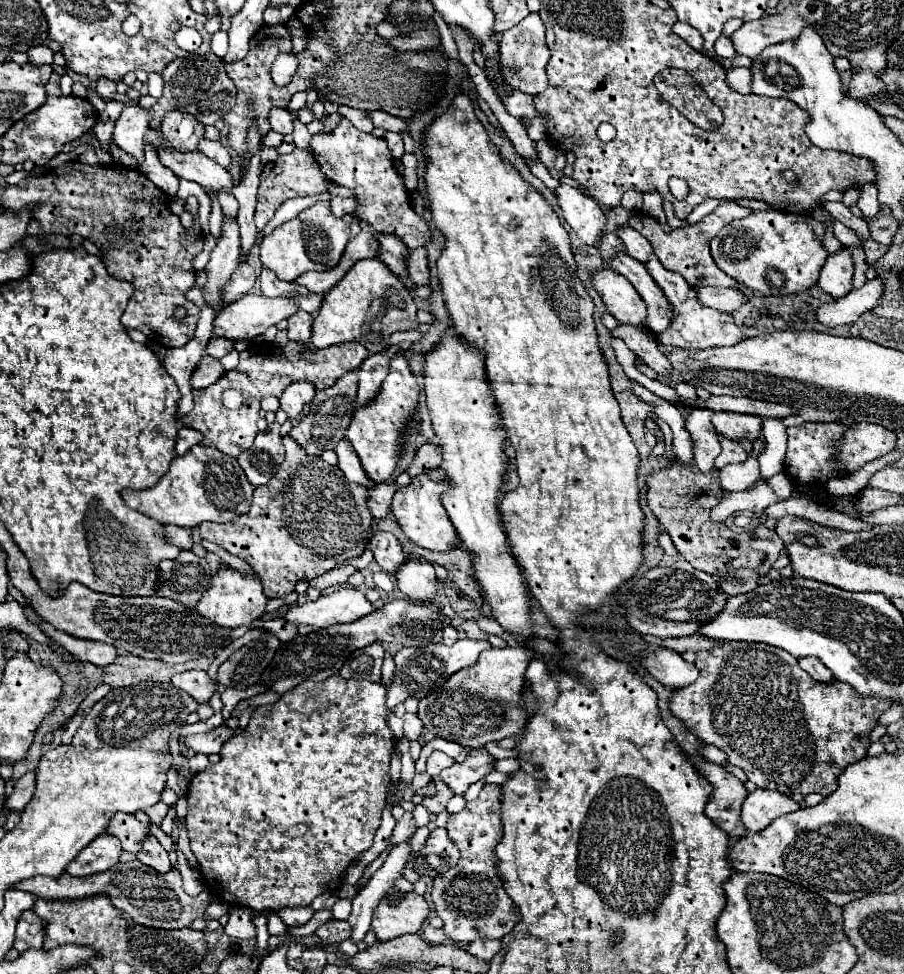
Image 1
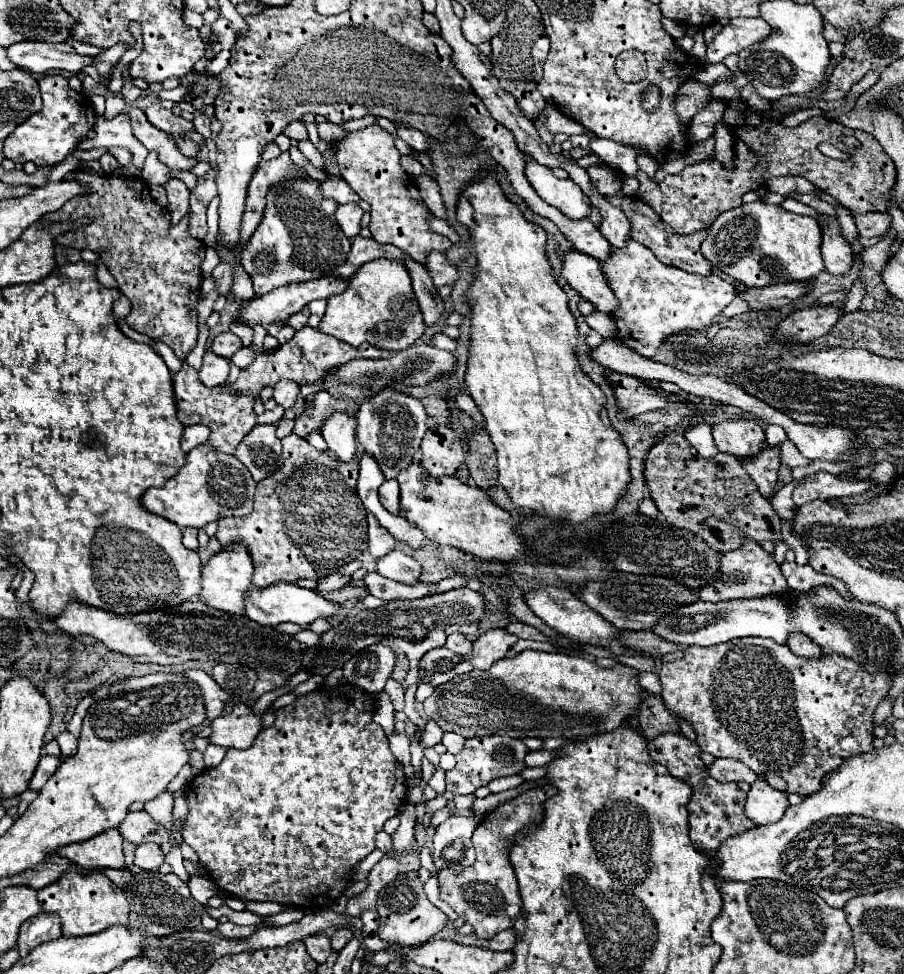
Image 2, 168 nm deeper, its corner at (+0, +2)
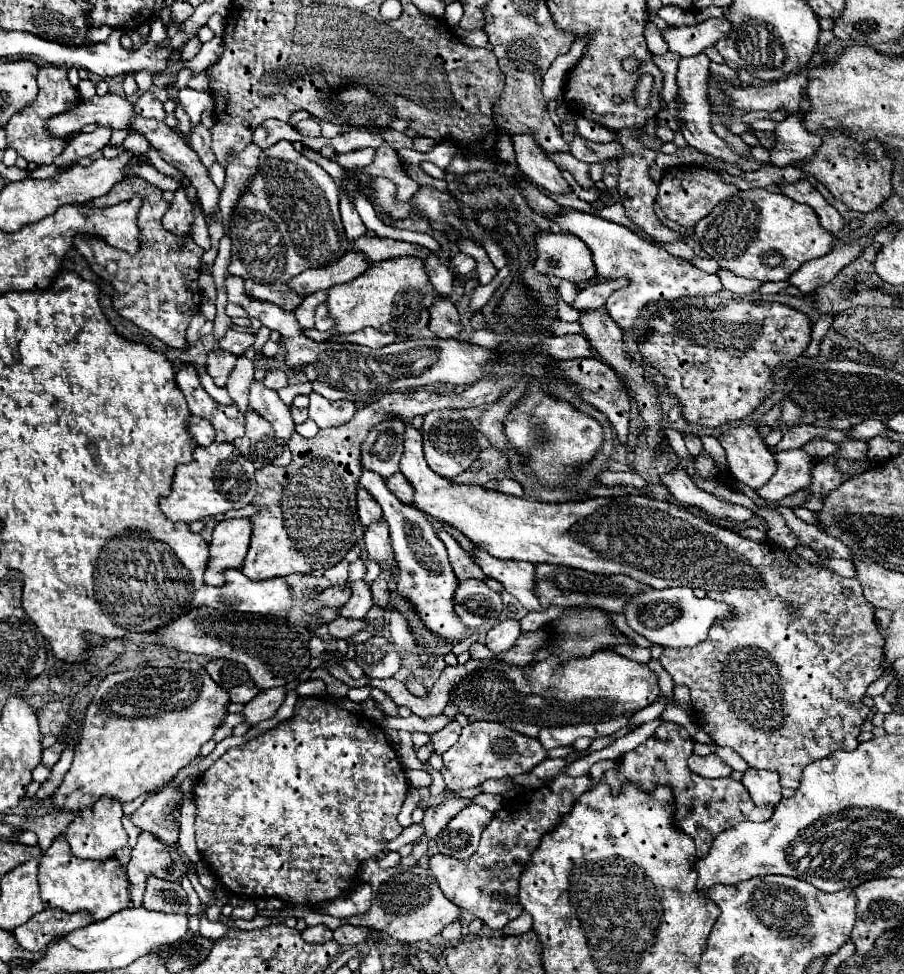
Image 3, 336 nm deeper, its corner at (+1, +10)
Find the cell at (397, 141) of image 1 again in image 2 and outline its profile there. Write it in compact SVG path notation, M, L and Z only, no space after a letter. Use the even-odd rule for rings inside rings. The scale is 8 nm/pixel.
M402 156L402 158L400 158L400 164L402 164L402 168L404 168L408 174L412 174L412 176L422 176L422 174L424 174L424 166L422 166L418 160L410 158L410 156Z

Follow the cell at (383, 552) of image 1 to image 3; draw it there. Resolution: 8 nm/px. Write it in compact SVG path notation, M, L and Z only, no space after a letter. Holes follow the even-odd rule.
M363 488L357 490L357 508L359 508L359 520L361 520L363 526L371 526L371 524L383 520L383 514L381 514L379 504Z

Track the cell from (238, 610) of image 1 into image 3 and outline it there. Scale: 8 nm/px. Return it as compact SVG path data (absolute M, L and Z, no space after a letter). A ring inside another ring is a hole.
M247 518L221 520L213 528L213 540L209 544L209 562L205 582L211 586L223 586L223 572L227 568L241 568L249 550L251 522Z

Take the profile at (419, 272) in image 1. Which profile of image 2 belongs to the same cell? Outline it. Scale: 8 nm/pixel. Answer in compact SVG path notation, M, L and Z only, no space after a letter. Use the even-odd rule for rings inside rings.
M432 252L430 258L428 258L428 264L426 264L426 270L430 274L430 278L434 280L436 288L440 286L446 286L446 284L454 284L460 274L458 274L458 268L440 252Z

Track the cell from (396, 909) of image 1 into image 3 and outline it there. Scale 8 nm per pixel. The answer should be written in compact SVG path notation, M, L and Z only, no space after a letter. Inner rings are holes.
M365 860L363 866L359 868L361 880L369 882L373 886L373 904L371 910L363 916L355 916L353 924L355 926L367 926L367 928L375 928L381 930L385 934L389 934L395 940L407 942L407 944L415 944L421 940L431 940L433 936L437 936L449 922L455 922L461 918L459 908L447 900L439 888L439 884L435 882L435 878L431 876L431 872L425 866L395 866L395 868L379 868L375 860Z

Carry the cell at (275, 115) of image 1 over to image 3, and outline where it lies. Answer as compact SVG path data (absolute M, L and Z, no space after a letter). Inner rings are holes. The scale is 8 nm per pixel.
M307 118L307 120L297 122L297 124L295 124L295 130L297 130L301 136L309 136L309 138L321 136L321 128L319 128L319 124L317 124L313 118Z

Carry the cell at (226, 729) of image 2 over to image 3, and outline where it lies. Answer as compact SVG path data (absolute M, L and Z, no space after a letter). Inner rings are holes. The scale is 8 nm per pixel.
M269 688L259 692L259 696L255 696L251 702L247 702L241 714L247 724L257 724L261 720L271 718L283 704L283 700L285 700L285 688Z

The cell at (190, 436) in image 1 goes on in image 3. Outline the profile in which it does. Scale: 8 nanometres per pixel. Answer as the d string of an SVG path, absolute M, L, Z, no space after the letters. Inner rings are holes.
M191 416L189 420L189 432L193 436L193 440L201 446L201 444L211 444L213 438L215 438L215 432L213 432L213 426L203 420L203 418L197 418L197 416Z

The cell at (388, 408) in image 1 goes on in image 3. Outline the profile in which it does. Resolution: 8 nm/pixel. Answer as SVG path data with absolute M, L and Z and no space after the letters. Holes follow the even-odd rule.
M363 470L359 478L359 486L365 488L379 502L383 510L383 518L389 524L395 562L401 570L397 592L413 602L423 624L431 632L435 632L443 640L461 640L465 636L467 626L459 620L459 616L453 610L453 592L459 582L451 570L447 550L439 540L433 524L427 520L427 516L421 510L417 510L415 506L405 506L395 494L391 494L385 486L385 480L381 476L375 476L375 472Z

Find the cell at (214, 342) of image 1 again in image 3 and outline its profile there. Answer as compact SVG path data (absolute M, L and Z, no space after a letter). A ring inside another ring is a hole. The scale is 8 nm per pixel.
M229 330L229 332L223 336L223 340L217 342L217 346L219 346L221 350L227 350L227 352L235 354L235 356L241 356L241 354L245 354L245 350L247 350L253 342L255 342L255 336L253 336L253 334Z

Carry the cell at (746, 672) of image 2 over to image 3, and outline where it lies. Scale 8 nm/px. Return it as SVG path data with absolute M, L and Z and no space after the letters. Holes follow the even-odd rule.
M407 424L407 432L405 432L405 442L403 442L405 450L403 450L403 458L401 458L401 474L407 478L407 482L411 482L411 486L415 488L415 496L413 496L413 506L421 512L425 512L427 516L445 522L453 528L457 528L463 536L467 536L477 548L483 548L485 552L489 552L495 558L505 558L505 560L525 560L531 564L559 564L559 566L569 566L569 568L581 568L587 572L595 572L595 574L629 574L631 578L651 586L651 588L675 588L675 586L687 586L687 588L703 588L707 590L707 596L719 602L727 602L731 608L735 608L735 616L731 620L719 620L711 626L709 636L705 642L693 646L693 648L665 648L659 662L661 666L671 674L675 686L687 686L691 690L691 704L693 704L693 712L697 718L697 724L713 738L715 744L719 746L729 746L731 750L735 750L751 768L763 768L763 770L773 770L781 776L781 786L785 788L793 788L797 790L801 784L801 776L803 776L803 768L807 764L811 764L813 760L821 760L829 754L833 754L835 750L855 750L859 740L857 736L861 734L861 724L867 720L869 708L863 704L863 696L867 692L867 688L881 678L881 658L883 658L883 646L885 640L881 638L877 626L875 626L875 618L873 618L873 606L865 600L863 590L859 580L855 578L843 578L837 576L821 566L809 564L807 560L799 558L793 550L781 548L777 544L771 542L753 542L747 538L741 538L739 534L721 528L721 526L713 526L709 522L705 522L703 518L691 516L687 514L683 508L677 508L675 504L669 502L659 502L647 496L637 496L637 494L625 494L625 496L617 496L617 498L589 498L583 502L565 502L565 504L547 504L547 502L537 502L537 500L525 500L525 498L517 498L517 496L507 496L501 494L497 490L487 490L483 486L475 486L475 484L457 484L449 478L443 478L439 474L435 474L427 462L425 462L425 454L423 454L423 440L421 440L421 432L415 430L411 424ZM849 588L851 596L845 596L843 590ZM787 604L793 604L799 608L799 616L791 616L785 608Z

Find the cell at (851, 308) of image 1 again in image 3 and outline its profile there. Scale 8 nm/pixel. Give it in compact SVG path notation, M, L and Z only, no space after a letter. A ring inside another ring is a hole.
M729 302L727 306L721 306L715 312L701 310L697 306L689 306L687 310L665 310L659 318L651 320L651 328L653 328L653 332L647 334L643 338L643 342L641 342L641 346L639 346L643 358L649 360L667 378L667 388L669 388L671 394L675 394L681 400L685 418L689 422L701 424L701 426L719 426L719 424L725 424L725 422L731 422L731 420L745 418L753 408L757 408L771 394L771 388L773 388L771 370L775 366L779 366L781 362L787 362L787 360L797 358L809 346L809 342L811 342L811 320L809 320L809 316L803 314L803 312L799 312L799 310L795 310L795 308L789 308L785 304L779 304L779 302Z

